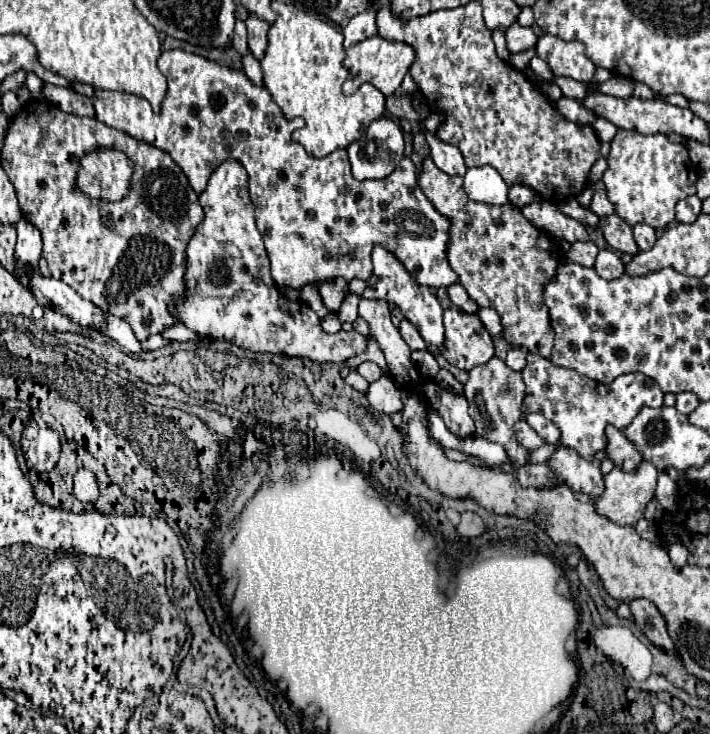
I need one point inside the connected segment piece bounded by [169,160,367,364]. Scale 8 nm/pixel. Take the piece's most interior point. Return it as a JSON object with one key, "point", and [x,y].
{"point":[211,305]}

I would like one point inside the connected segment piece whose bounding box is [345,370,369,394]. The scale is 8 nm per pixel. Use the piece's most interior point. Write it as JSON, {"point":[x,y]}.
{"point":[353,379]}

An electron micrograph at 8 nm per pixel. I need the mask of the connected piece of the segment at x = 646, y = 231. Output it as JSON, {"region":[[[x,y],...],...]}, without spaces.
{"region":[[[637,224],[637,226],[633,226],[633,230],[639,230],[639,250],[653,248],[657,236],[655,236],[655,230],[649,224]]]}

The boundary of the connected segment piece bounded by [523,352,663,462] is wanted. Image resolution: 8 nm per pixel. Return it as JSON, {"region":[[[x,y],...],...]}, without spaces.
{"region":[[[535,352],[527,354],[527,370],[525,370],[525,412],[543,412],[545,418],[553,420],[561,430],[561,442],[567,448],[579,452],[581,458],[593,462],[597,448],[605,448],[605,428],[607,424],[623,430],[633,422],[633,416],[641,412],[643,406],[661,408],[663,392],[659,390],[653,378],[645,374],[625,374],[613,380],[611,384],[601,384],[581,376],[569,368],[557,368],[549,364],[547,358],[537,356]]]}

